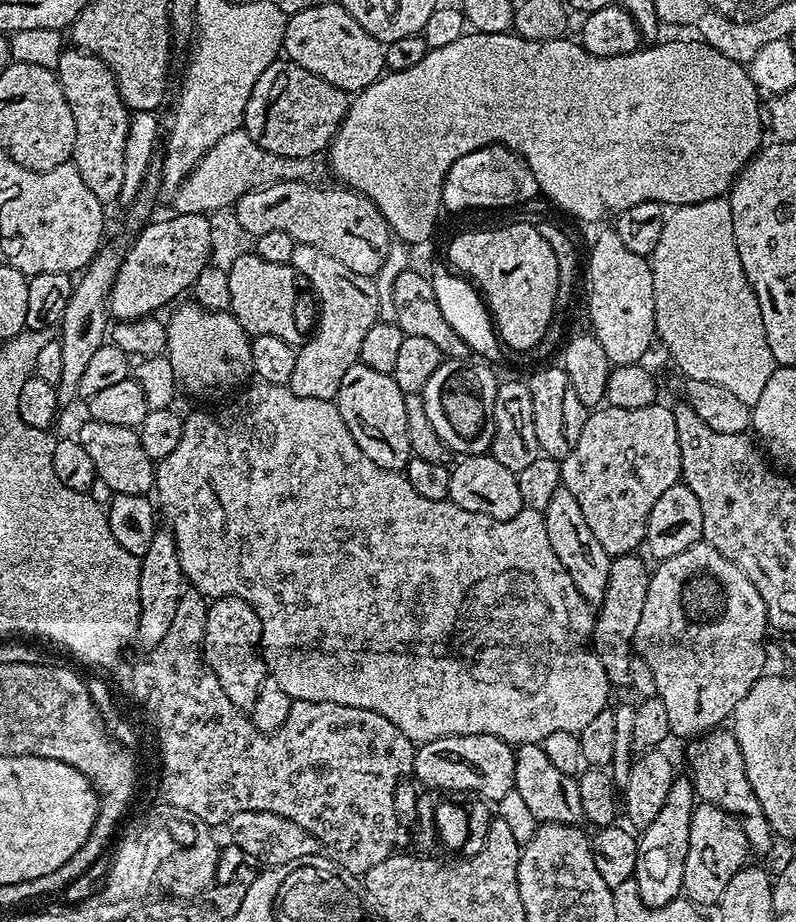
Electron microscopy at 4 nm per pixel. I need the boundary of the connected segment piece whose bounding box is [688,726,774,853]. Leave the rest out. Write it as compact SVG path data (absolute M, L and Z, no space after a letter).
M717 726L695 737L689 744L692 744L688 748L688 756L692 759L690 779L697 797L703 803L718 806L718 810L726 810L726 814L733 816L742 826L742 834L746 834L746 842L753 853L770 851L774 833L770 822L766 822L766 814L762 814L762 806L758 806L754 790L750 790L746 762L742 762L742 750L738 750L735 734L727 727Z

